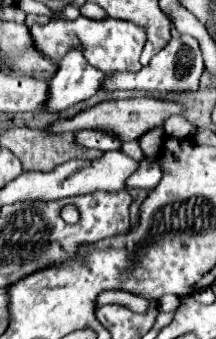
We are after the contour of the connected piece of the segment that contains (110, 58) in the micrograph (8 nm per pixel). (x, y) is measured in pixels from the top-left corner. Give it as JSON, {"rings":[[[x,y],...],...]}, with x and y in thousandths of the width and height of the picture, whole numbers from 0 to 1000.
{"rings":[[[352,53],[352,59],[231,59],[222,71],[148,71],[130,83],[157,142],[222,177],[259,183],[287,177],[324,147],[370,147],[398,177],[472,206],[472,212],[519,212],[519,206],[648,206],[648,153],[667,142],[676,124],[676,94],[667,83],[611,71],[611,65],[574,65],[574,59],[528,59],[528,53],[491,53],[491,59],[417,59],[417,53]]]}

